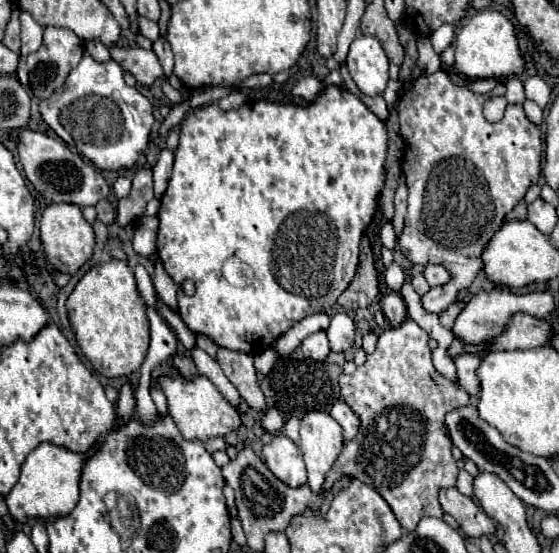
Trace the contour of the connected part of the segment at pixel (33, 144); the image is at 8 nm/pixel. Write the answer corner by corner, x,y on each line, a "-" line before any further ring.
21,128
17,140
17,152
25,178
45,198
47,204
65,202
85,208
85,206
95,206
109,194
109,184
105,182
101,172
85,156
81,156
75,148
69,148
61,140
55,140
43,132

